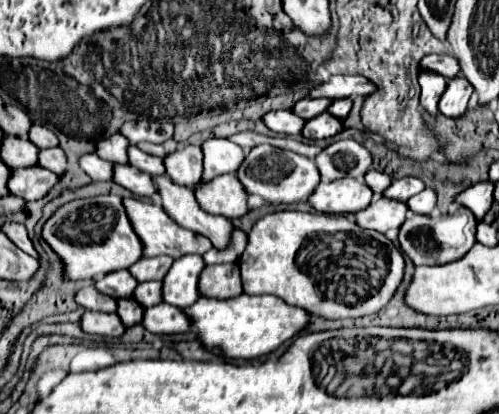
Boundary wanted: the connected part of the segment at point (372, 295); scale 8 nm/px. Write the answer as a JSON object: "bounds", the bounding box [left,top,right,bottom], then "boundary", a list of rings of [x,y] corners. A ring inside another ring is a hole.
{"bounds":[239,212,403,320],"boundary":[[[275,212],[255,222],[249,242],[239,258],[243,292],[273,294],[291,306],[299,306],[309,314],[325,320],[359,318],[379,312],[395,294],[403,280],[403,252],[375,230],[359,230],[347,216]],[[327,234],[327,298],[309,276],[307,256],[317,250],[317,236]]]}

